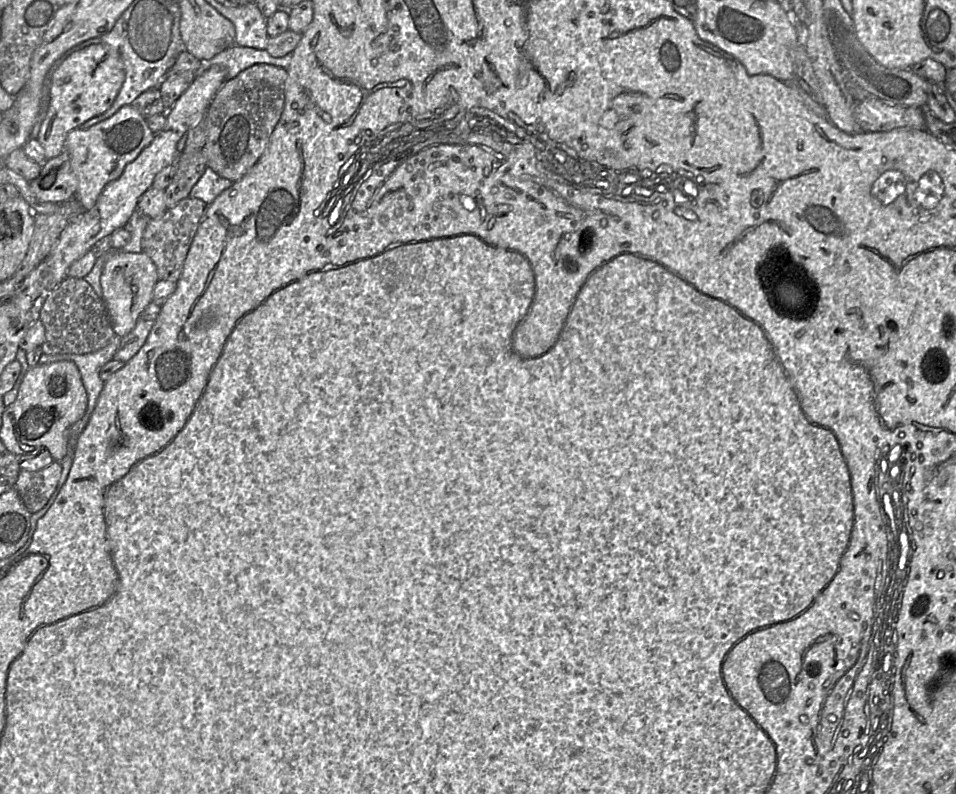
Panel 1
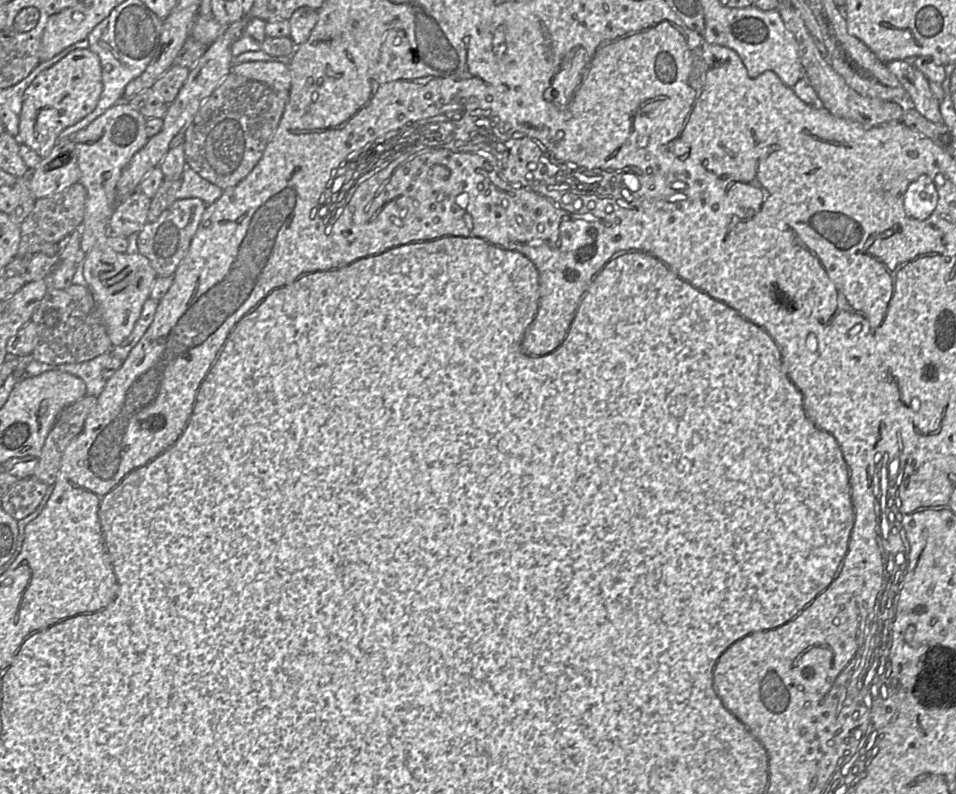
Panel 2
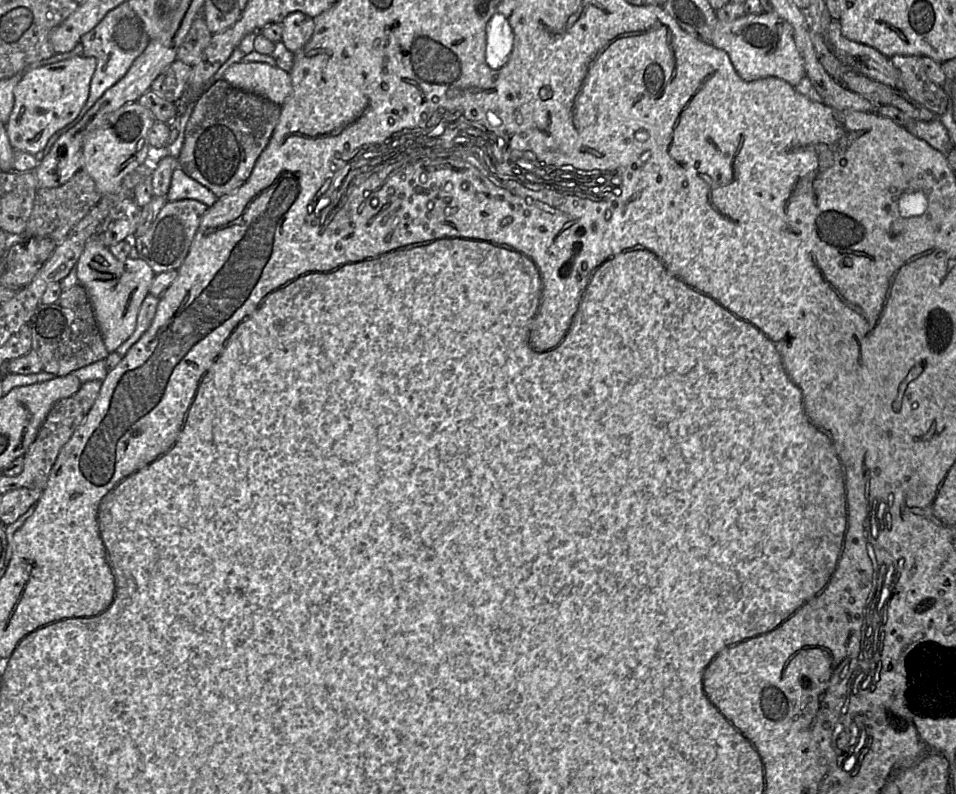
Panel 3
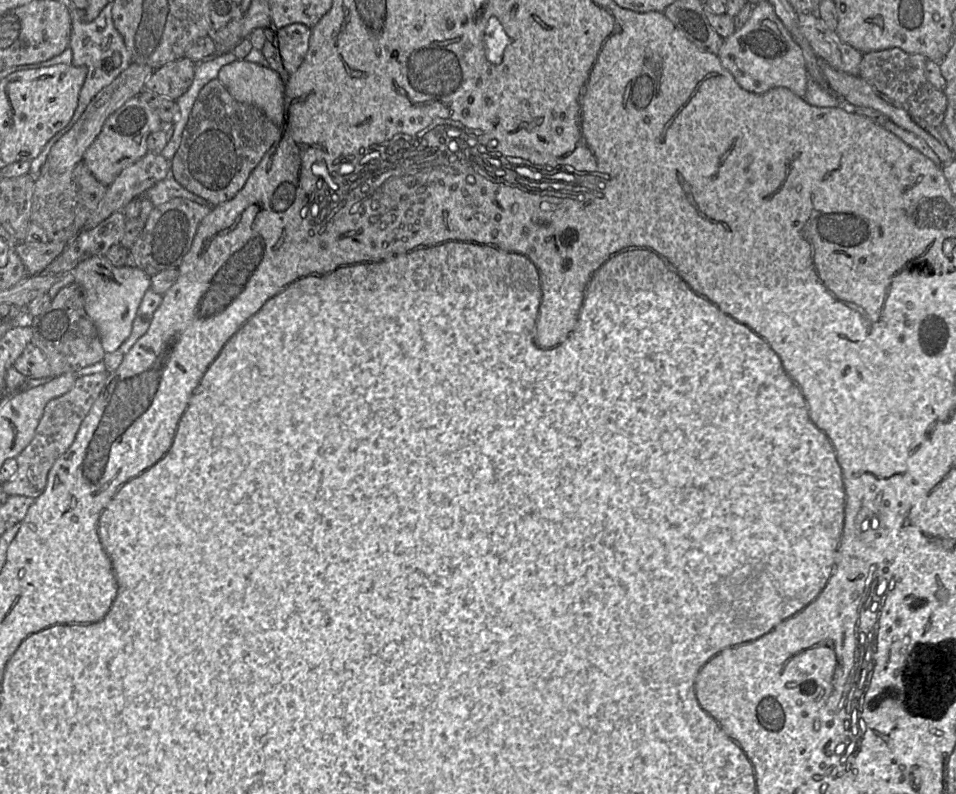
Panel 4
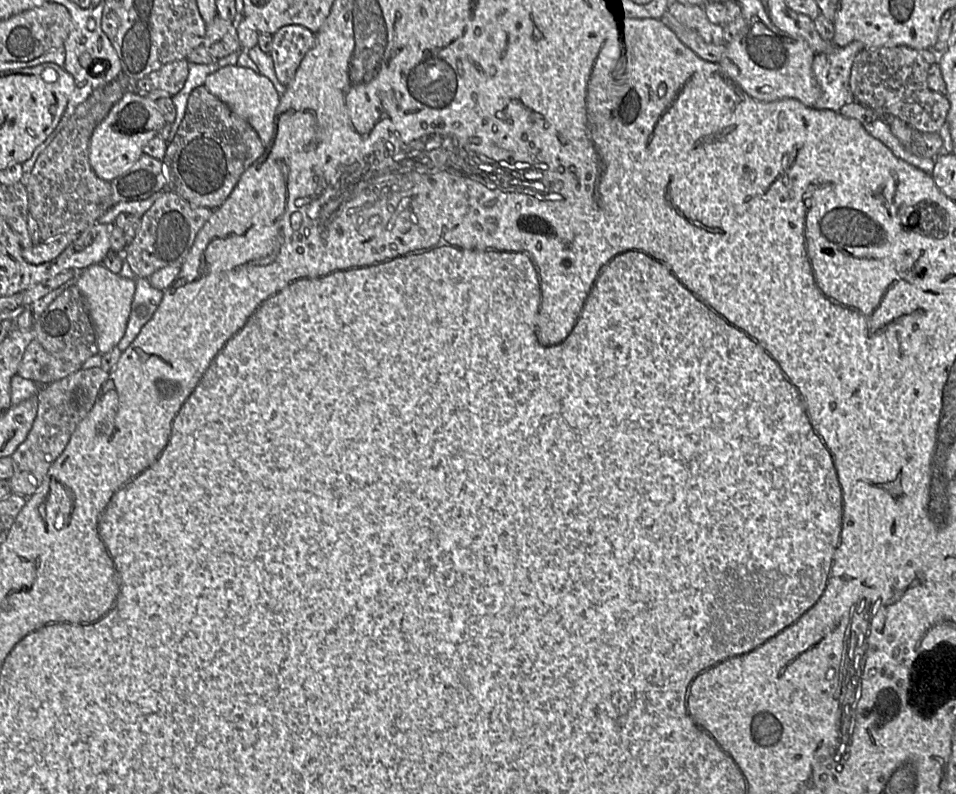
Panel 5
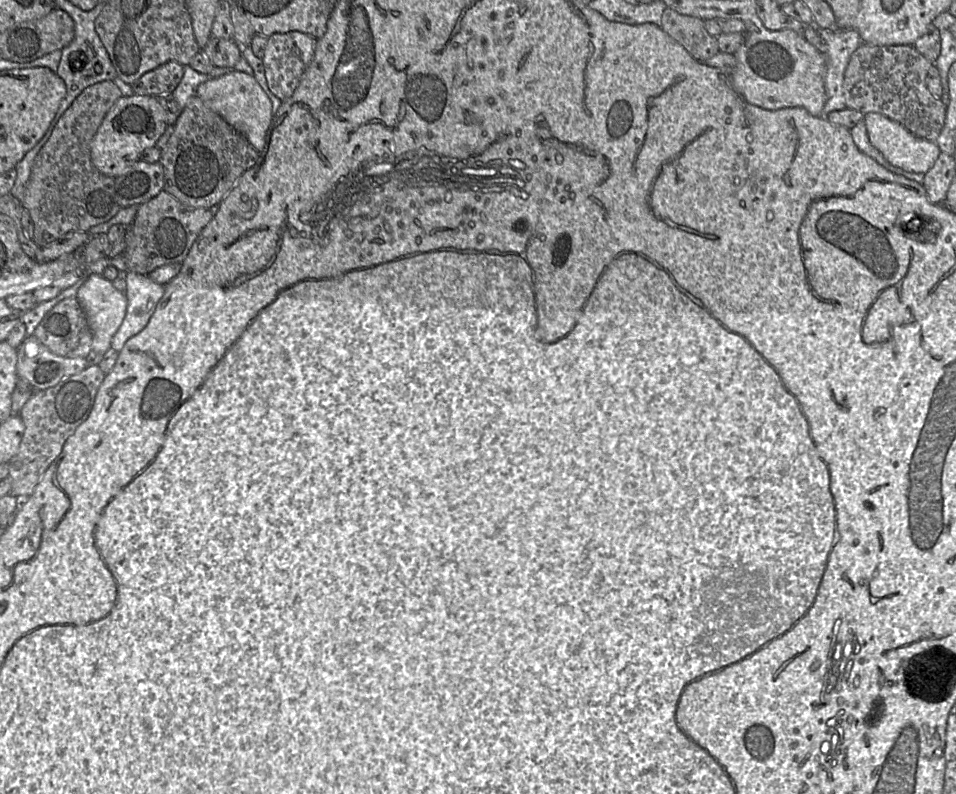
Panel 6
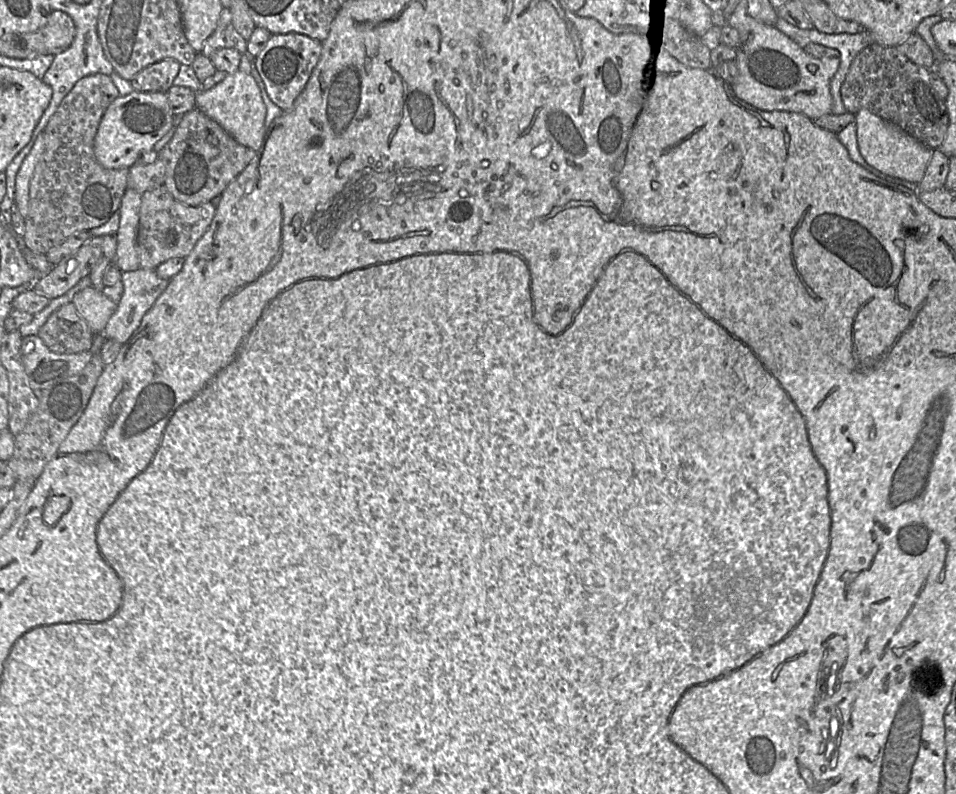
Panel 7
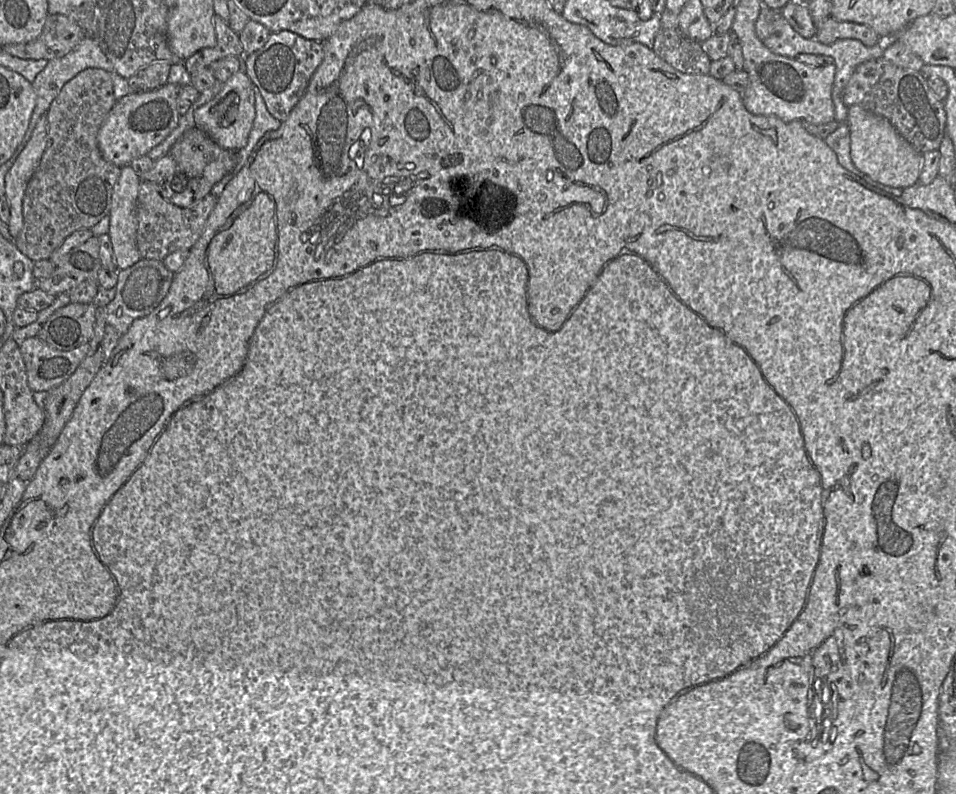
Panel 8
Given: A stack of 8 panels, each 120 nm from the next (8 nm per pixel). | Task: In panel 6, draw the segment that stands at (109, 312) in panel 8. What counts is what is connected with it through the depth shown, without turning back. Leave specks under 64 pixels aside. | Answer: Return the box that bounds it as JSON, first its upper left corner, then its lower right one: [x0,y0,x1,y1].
[111,271,165,352]

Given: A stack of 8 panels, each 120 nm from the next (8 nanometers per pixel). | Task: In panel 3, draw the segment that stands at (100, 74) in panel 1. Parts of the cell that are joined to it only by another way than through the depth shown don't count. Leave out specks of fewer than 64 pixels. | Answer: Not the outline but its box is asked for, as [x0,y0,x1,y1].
[6,56,97,157]

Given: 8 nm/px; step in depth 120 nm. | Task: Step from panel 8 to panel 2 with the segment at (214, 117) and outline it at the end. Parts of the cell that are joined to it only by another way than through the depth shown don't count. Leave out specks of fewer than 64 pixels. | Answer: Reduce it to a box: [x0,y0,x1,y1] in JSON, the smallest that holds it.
[231,61,291,90]

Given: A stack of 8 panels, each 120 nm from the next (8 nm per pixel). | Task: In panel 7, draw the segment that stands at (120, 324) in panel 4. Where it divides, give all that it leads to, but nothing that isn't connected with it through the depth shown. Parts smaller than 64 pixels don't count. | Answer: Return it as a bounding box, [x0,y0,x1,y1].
[72,286,117,334]

